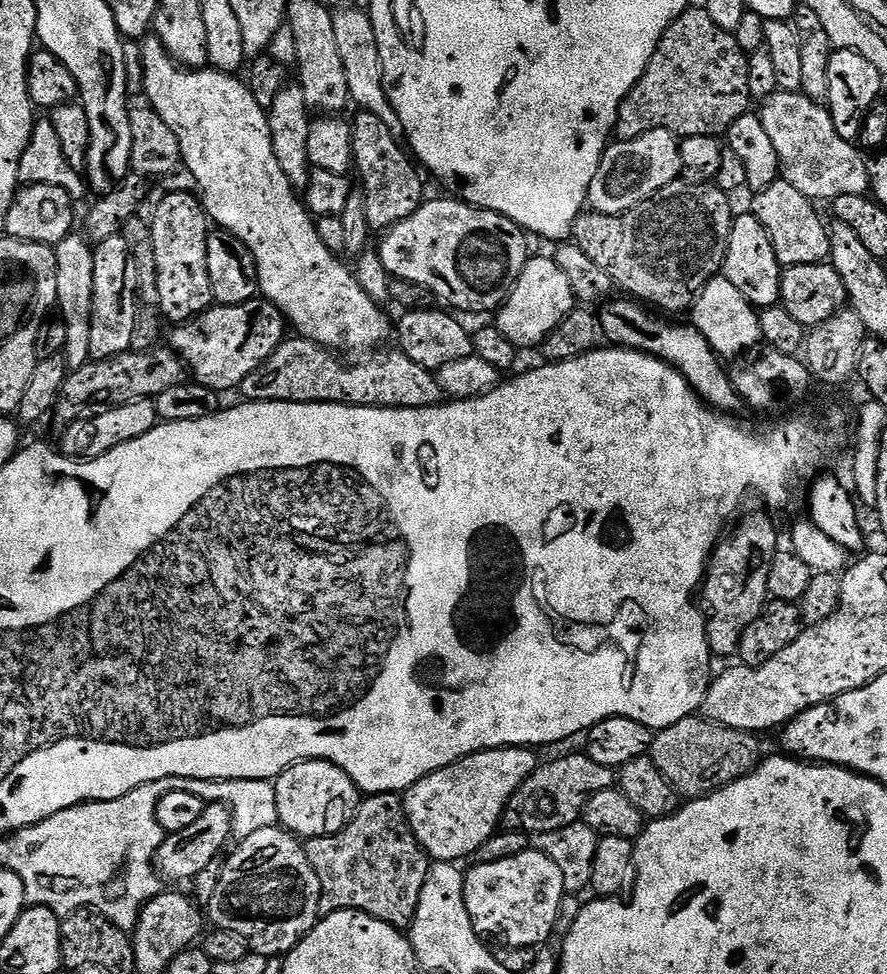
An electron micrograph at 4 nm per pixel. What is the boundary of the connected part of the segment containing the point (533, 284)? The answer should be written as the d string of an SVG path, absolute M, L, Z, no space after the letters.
M533 255L526 262L518 282L512 287L507 300L494 316L494 325L517 350L543 345L544 339L567 318L578 301L570 290L570 279L563 273L551 255Z

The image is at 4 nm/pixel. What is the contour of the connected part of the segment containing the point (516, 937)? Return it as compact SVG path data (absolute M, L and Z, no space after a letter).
M529 850L514 854L514 858L502 858L502 862L473 863L472 869L464 872L466 910L473 922L473 928L481 937L493 936L512 948L536 948L552 936L560 907L564 904L566 893L562 882L562 870L546 858L546 854Z

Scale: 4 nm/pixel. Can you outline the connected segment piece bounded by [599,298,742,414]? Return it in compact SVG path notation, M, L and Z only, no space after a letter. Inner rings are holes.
M632 298L613 299L607 305L608 312L599 313L602 332L613 345L621 348L633 348L636 352L645 352L647 356L656 356L673 368L677 368L686 378L686 382L700 396L707 407L724 414L736 414L742 408L742 401L734 390L728 376L725 361L716 355L710 342L696 328L684 324L671 324L671 319L653 314L643 303ZM648 312L649 313L648 313ZM656 315L656 316L651 316ZM664 319L664 320L663 320Z

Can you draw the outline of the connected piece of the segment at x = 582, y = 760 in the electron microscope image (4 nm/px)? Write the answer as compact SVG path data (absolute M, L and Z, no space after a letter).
M583 751L576 752L573 756L560 756L549 764L541 763L536 771L526 777L505 807L503 827L535 834L570 826L583 817L586 802L590 802L594 794L613 787L617 780L617 769L594 762L594 758L590 758Z

